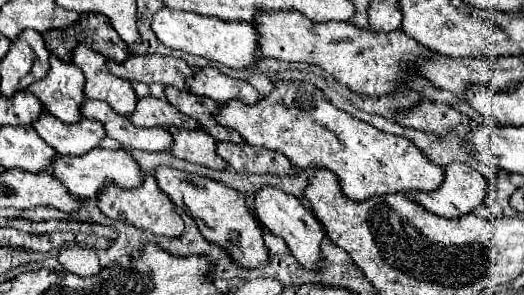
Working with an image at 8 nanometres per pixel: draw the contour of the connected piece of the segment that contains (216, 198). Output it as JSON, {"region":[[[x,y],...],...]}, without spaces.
{"region":[[[159,166],[155,170],[155,180],[157,180],[157,186],[171,198],[171,202],[175,206],[183,208],[183,204],[185,204],[187,214],[191,214],[191,218],[195,220],[203,238],[207,238],[219,246],[225,246],[227,252],[231,254],[231,258],[239,266],[257,268],[269,260],[269,250],[261,238],[261,224],[251,214],[251,210],[245,202],[245,196],[241,192],[225,186],[223,182],[211,180],[205,176],[193,176],[189,172],[169,168],[169,166]]]}

